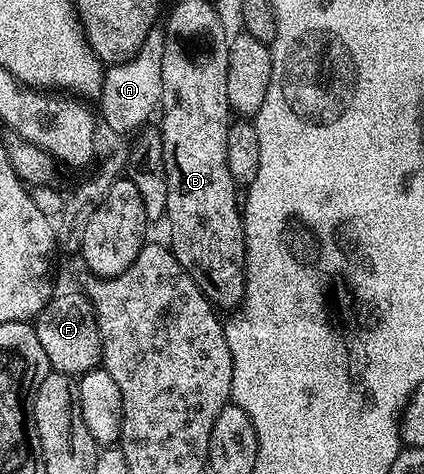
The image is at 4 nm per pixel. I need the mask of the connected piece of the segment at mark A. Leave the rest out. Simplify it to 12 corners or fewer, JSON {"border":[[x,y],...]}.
{"border":[[153,29],[127,63],[111,64],[101,122],[139,130],[159,106],[166,35]]}

